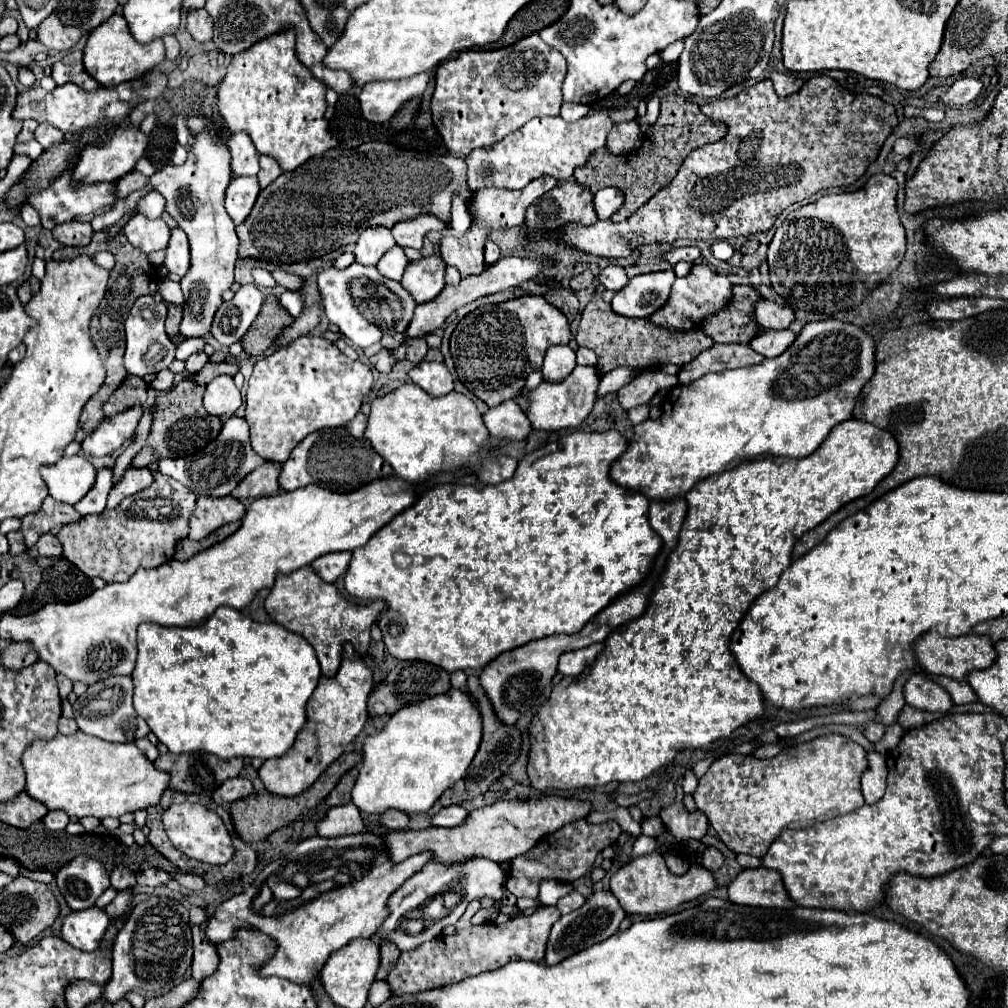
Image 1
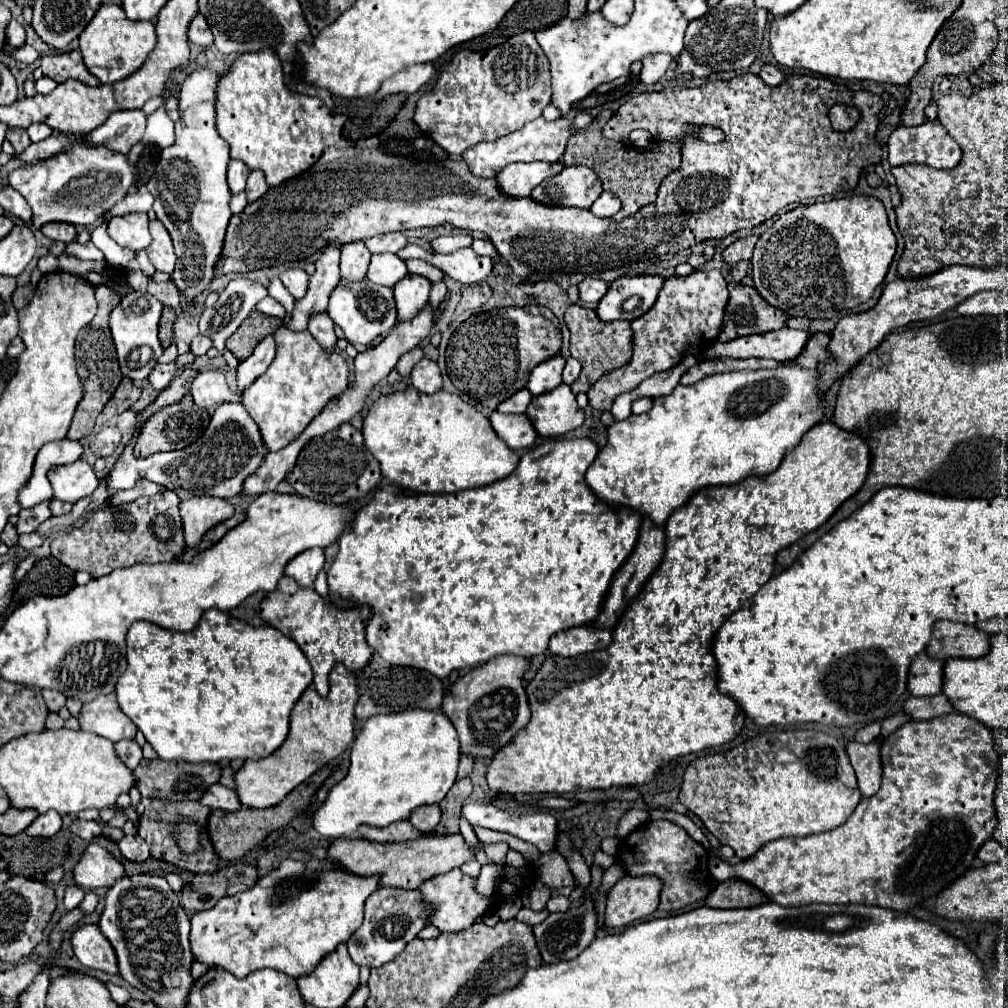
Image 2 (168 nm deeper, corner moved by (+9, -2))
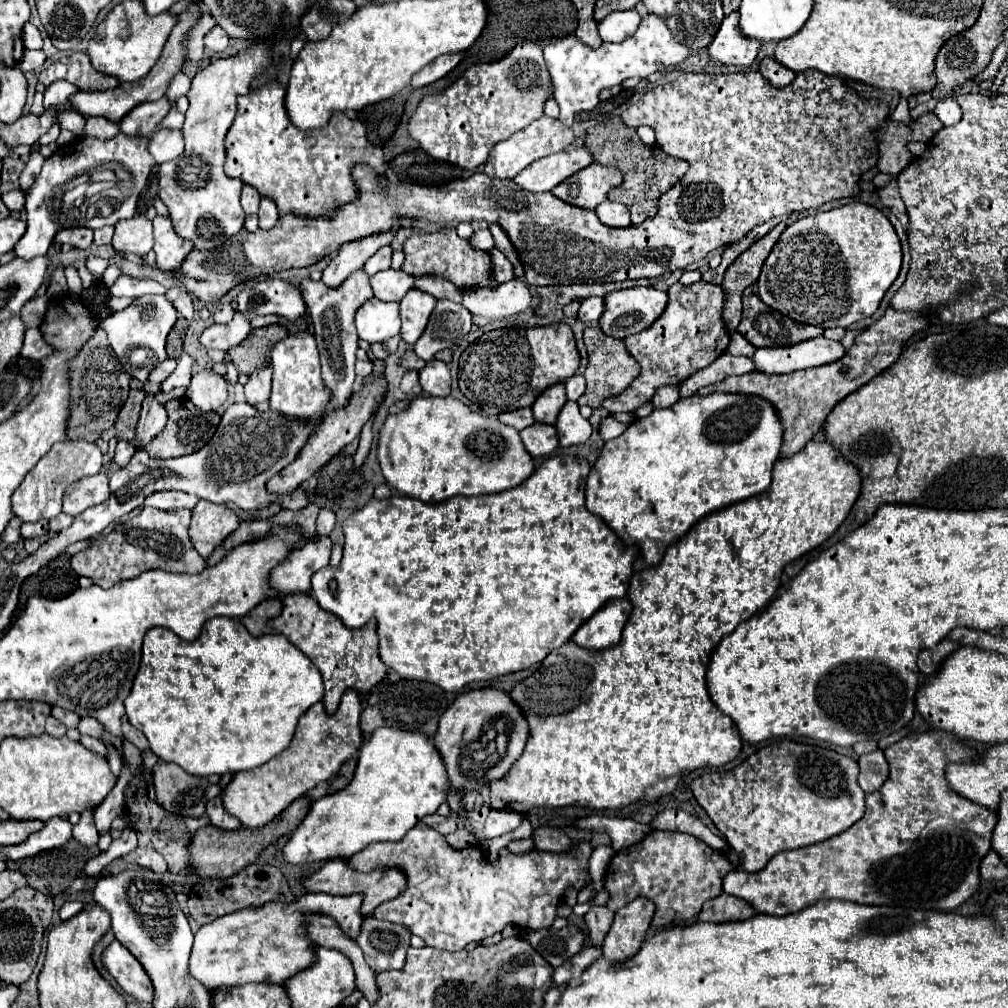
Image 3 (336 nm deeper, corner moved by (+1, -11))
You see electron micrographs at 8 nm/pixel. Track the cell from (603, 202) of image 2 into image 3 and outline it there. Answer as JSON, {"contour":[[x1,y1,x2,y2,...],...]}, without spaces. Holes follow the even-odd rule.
{"contour":[[604,200,596,208,596,214,598,214,600,222,606,224,606,226,614,226,614,228,626,228,626,226,630,226,630,210,624,204,620,204,620,202]]}

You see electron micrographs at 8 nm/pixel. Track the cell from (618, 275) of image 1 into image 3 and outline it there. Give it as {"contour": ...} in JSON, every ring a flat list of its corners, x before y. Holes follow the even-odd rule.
{"contour":[[590,296,586,300,582,300,582,306,578,310,578,318,586,324,592,324,592,322,598,322,600,316,604,312,604,298,600,296]]}

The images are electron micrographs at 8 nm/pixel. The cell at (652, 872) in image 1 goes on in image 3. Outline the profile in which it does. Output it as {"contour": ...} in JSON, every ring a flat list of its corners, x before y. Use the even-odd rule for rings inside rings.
{"contour":[[644,896,616,910,614,922,602,942,604,958,612,962,622,962,634,956,642,946,644,934,652,922,654,912,654,902]]}

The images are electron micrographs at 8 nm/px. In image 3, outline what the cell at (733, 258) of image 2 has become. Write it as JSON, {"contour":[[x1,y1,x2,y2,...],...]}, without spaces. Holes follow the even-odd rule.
{"contour":[[778,224,776,228,772,228,764,238,760,238,758,242,754,242,746,252,742,252,726,270,724,274,724,294,726,294,726,304,724,304,724,324,730,332,734,332,734,328,740,322,740,314,742,314,742,290,750,284,754,284,758,280,760,268,764,264,764,260,768,258,772,246,776,244,776,240,780,238,782,230,786,228,786,224]]}

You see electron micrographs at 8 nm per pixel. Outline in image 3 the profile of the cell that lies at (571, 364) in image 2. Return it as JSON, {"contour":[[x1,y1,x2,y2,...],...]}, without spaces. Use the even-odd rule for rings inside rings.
{"contour":[[576,374,576,376,568,378,568,380,566,380,566,394,568,394,568,400,578,400,578,398,584,394,584,388,586,388,584,376]]}

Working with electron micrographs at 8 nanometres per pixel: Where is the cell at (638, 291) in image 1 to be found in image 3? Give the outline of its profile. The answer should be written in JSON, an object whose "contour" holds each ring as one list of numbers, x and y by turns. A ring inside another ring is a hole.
{"contour":[[656,288,614,290,604,298,602,332,614,338,646,330,666,308,668,296]]}

